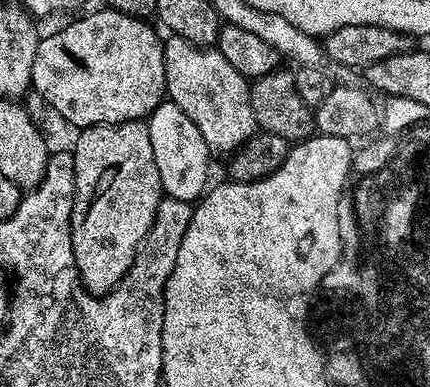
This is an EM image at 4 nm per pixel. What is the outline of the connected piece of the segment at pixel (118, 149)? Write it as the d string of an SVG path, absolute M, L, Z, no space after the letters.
M146 121L118 122L112 126L84 126L73 145L75 156L75 199L71 213L73 256L79 279L90 294L108 294L122 280L135 259L157 216L164 195L161 173L154 160Z

